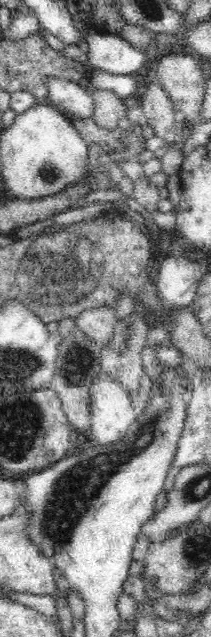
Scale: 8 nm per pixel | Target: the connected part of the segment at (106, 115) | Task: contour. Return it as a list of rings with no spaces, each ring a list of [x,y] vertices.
[[[95,89],[92,93],[95,100],[94,121],[106,129],[116,129],[120,118],[126,117],[124,100],[109,90]]]

